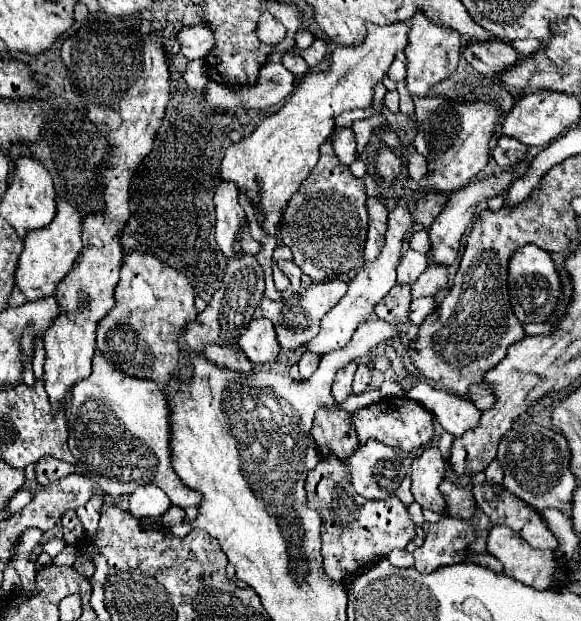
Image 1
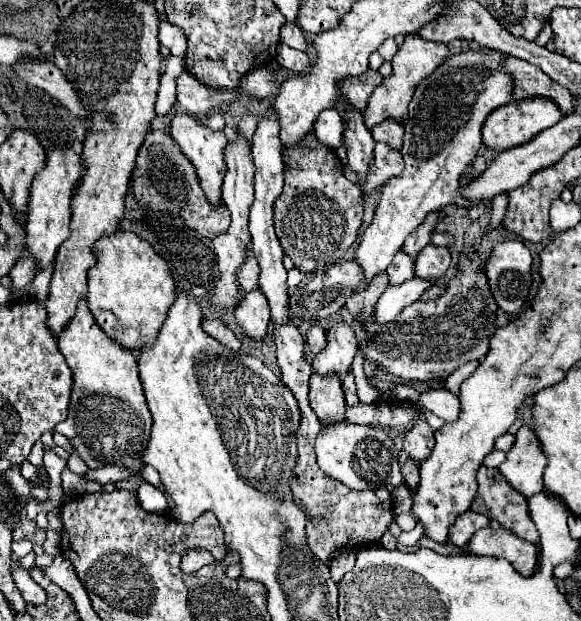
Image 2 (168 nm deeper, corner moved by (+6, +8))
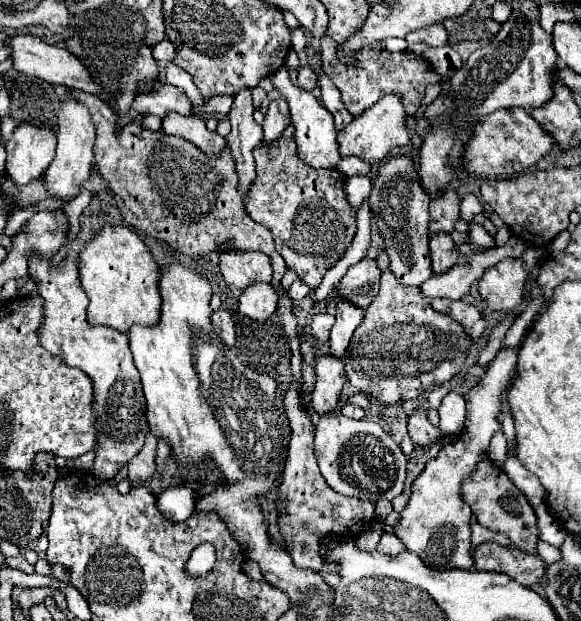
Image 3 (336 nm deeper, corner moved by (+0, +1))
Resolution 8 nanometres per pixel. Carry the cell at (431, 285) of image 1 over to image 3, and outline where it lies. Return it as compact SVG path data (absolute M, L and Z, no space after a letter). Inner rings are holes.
M448 234L432 236L430 238L430 258L432 258L434 274L448 272L458 260L458 250L454 246L454 240Z

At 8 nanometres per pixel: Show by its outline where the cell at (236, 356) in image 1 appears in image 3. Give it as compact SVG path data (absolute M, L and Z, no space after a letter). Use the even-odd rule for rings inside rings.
M216 310L212 312L212 326L216 330L216 334L222 338L222 342L226 346L234 346L236 344L236 332L234 332L234 322L230 318L230 314L226 310Z

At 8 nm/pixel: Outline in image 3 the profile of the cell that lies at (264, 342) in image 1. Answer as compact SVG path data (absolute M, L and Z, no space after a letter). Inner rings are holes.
M252 284L240 296L240 314L248 316L250 320L266 320L274 314L278 302L278 294L270 284Z

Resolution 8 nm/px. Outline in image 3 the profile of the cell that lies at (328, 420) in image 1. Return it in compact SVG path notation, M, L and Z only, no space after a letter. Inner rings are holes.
M324 356L316 362L316 386L312 390L312 408L322 416L336 412L342 386L346 384L344 362Z

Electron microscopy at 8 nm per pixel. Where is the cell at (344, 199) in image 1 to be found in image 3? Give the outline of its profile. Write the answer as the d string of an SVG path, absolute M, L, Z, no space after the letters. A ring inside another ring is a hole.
M278 138L272 146L258 146L254 150L256 158L256 182L250 188L250 196L246 198L246 212L258 224L264 224L272 230L276 240L276 250L282 254L286 266L294 270L312 290L320 286L322 276L330 270L348 250L352 238L356 234L356 208L348 206L348 198L344 194L346 176L336 168L314 170L300 156L294 140Z

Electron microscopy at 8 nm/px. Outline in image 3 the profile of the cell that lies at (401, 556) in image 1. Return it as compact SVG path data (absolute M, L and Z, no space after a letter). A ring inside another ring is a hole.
M388 532L388 534L382 534L382 540L378 542L378 548L376 550L382 552L382 554L396 556L396 554L404 552L404 544L400 544L400 538L396 538L394 532Z

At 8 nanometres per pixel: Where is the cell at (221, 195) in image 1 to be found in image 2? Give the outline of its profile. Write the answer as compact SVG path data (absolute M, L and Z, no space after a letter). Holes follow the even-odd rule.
M176 113L172 117L172 129L170 135L174 137L174 141L182 147L182 151L190 157L190 161L194 163L202 189L206 191L210 203L214 207L220 205L220 187L222 187L222 179L226 175L226 165L224 165L224 155L222 155L222 147L226 145L226 135L222 131L212 131L206 125L202 125L198 119L194 119L188 113Z

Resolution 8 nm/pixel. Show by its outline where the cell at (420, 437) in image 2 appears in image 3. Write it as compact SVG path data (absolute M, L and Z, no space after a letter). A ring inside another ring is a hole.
M424 408L414 410L414 414L408 418L408 434L420 448L436 444L442 438L442 432L428 422Z

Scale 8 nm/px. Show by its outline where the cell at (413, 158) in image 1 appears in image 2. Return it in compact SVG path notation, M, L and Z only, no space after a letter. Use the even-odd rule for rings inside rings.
M376 143L374 159L372 159L372 165L368 169L368 175L366 175L366 181L362 187L364 197L368 197L374 189L384 185L388 179L398 177L402 171L404 171L404 163L402 163L400 151L392 151L384 143Z

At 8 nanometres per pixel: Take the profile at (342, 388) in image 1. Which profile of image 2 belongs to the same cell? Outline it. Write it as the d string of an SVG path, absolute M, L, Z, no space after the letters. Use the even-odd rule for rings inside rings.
M332 319L326 331L326 349L312 361L314 371L324 373L346 373L352 359L358 353L356 335L344 319Z

